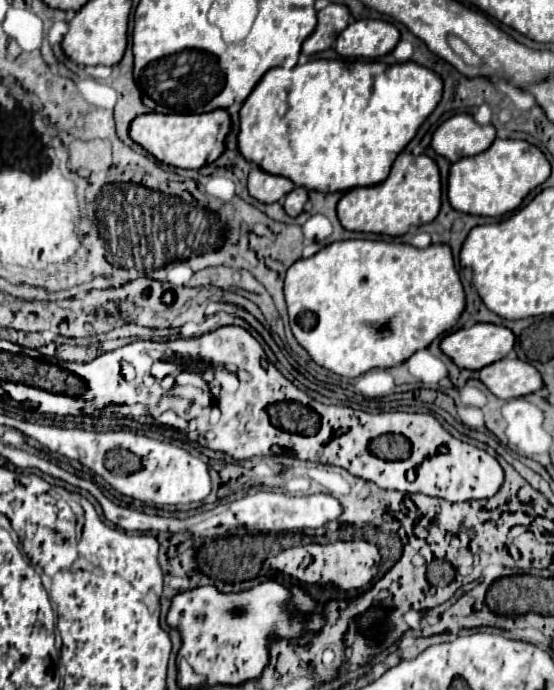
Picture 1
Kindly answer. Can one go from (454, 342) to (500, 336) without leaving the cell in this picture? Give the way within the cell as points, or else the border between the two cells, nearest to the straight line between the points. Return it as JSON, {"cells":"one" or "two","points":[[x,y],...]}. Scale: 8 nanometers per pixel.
{"cells":"one","points":[[475,350]]}

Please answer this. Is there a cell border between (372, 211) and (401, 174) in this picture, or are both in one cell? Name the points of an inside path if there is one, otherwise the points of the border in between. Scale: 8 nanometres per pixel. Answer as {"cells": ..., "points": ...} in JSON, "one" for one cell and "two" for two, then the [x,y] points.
{"cells":"one","points":[[376,211]]}

